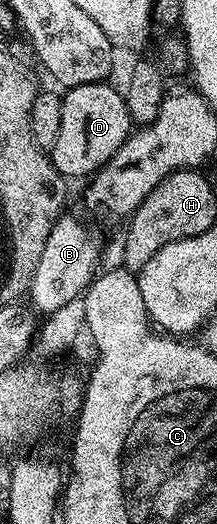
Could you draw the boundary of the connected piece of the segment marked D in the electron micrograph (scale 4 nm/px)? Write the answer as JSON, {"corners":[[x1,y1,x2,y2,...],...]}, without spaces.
{"corners":[[101,82,98,84,79,84,76,88,67,89,62,96,62,126,58,126,58,138,50,149,52,165,57,168,60,175,65,178,71,176,91,177,100,171,104,164,118,149,122,142,126,142,134,125,123,95,111,88,111,83]]}

